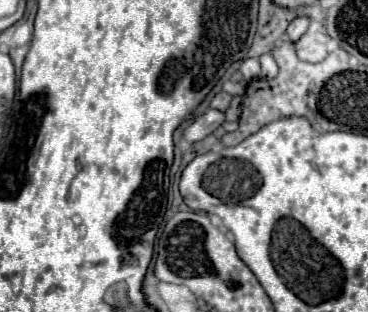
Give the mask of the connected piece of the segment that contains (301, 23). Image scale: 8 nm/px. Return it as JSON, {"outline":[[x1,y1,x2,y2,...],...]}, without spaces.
{"outline":[[295,18,289,28,287,28,287,38,289,42,297,42,309,28,309,18]]}

